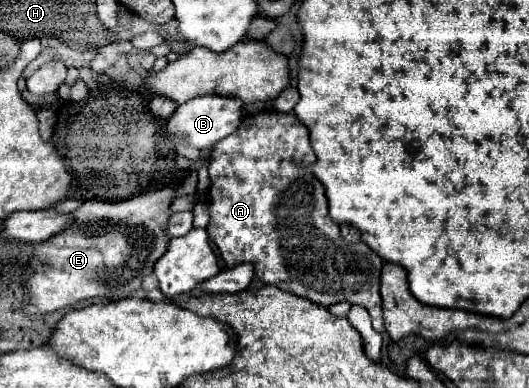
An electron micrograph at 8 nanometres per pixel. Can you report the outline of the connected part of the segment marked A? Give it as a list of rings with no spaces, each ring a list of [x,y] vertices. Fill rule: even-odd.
[[[264,111],[244,117],[240,127],[232,135],[214,145],[208,161],[208,173],[210,173],[210,189],[208,189],[210,223],[206,227],[208,237],[218,247],[220,257],[224,259],[226,265],[250,263],[256,269],[260,267],[260,281],[264,285],[276,285],[282,291],[306,297],[324,307],[340,301],[362,305],[372,317],[372,327],[382,333],[384,331],[382,301],[378,293],[382,259],[374,251],[370,251],[370,247],[366,247],[364,243],[348,245],[340,239],[340,229],[338,225],[332,223],[328,215],[328,201],[324,195],[324,187],[314,177],[314,173],[304,167],[314,159],[316,157],[308,141],[308,131],[296,119],[294,113]],[[288,191],[294,193],[294,199],[282,199],[290,195]]]

